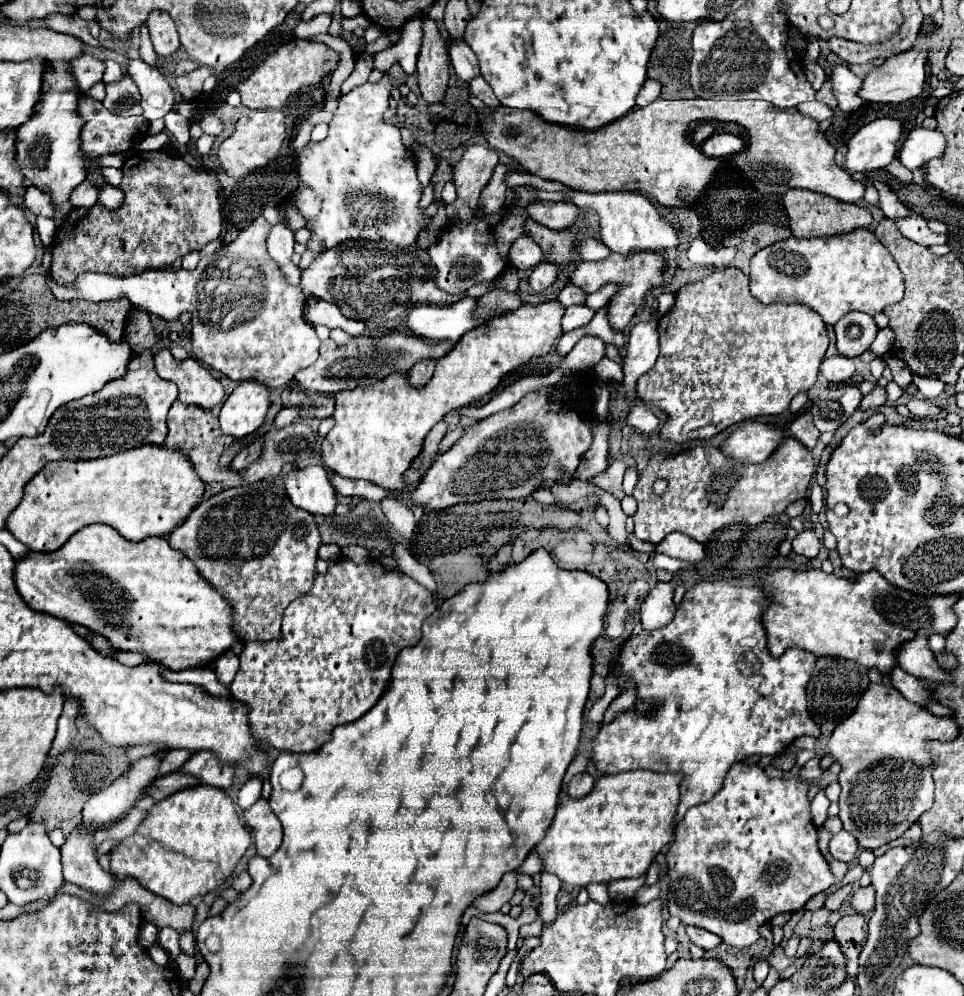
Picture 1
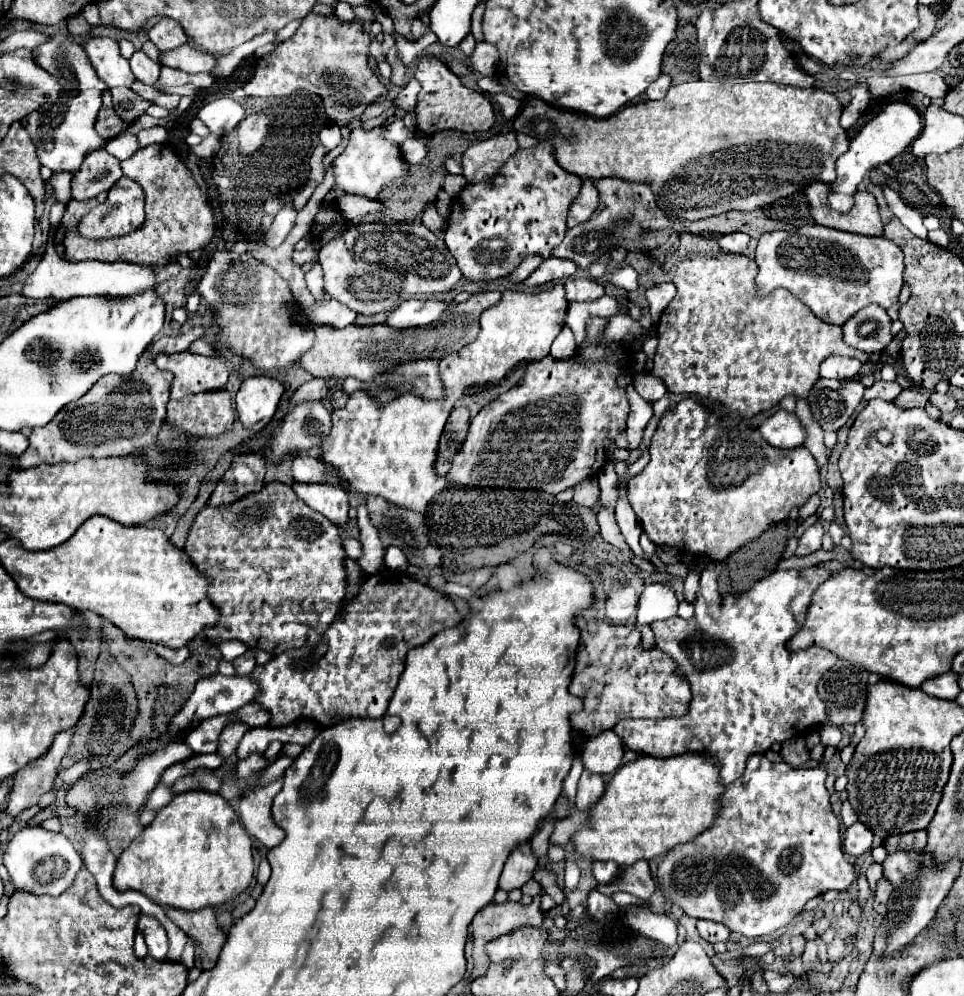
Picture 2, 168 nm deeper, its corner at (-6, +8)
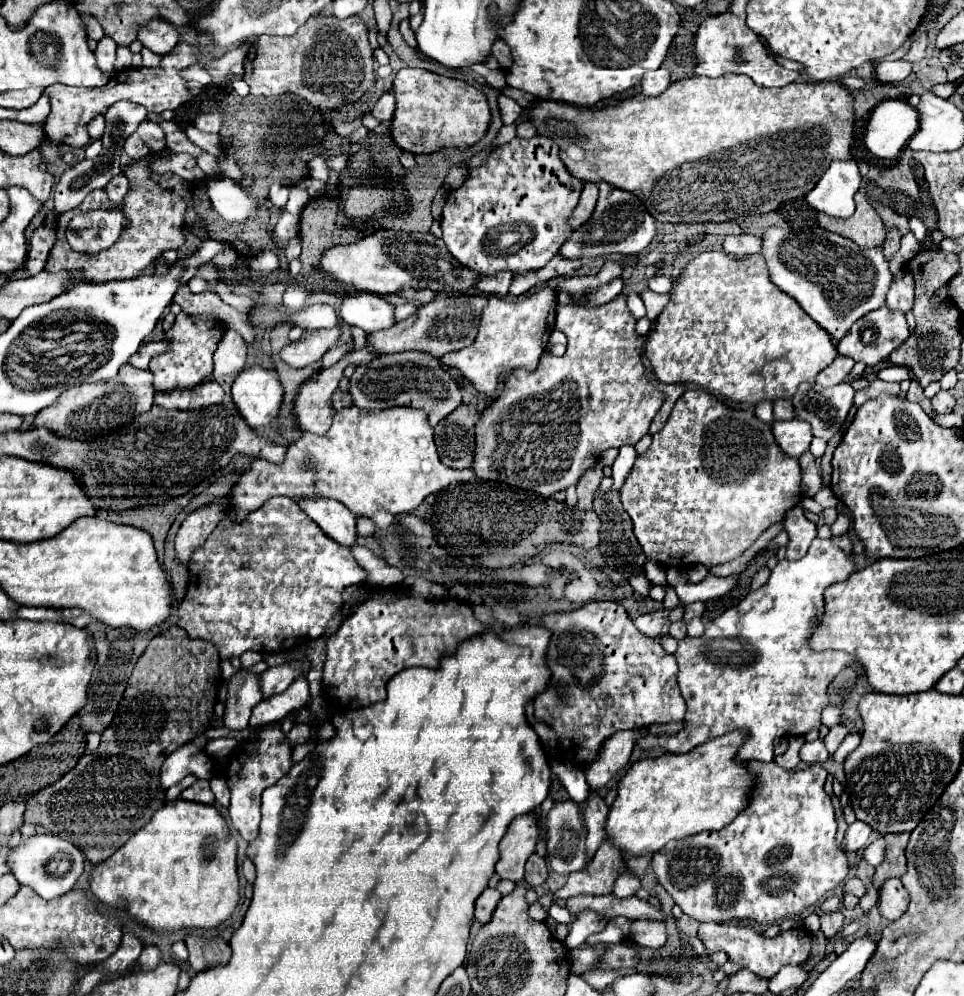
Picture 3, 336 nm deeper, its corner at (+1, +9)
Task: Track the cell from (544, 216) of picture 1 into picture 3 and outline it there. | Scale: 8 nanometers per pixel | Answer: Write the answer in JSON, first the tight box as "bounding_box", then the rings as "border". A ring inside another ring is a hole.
{"bounding_box":[570,182,598,230],"border":[[[588,182],[584,184],[584,190],[582,190],[582,196],[580,196],[580,202],[576,206],[576,210],[572,212],[570,216],[570,226],[572,230],[578,230],[584,222],[588,222],[588,218],[592,216],[592,210],[596,206],[596,200],[598,200],[598,186]]]}

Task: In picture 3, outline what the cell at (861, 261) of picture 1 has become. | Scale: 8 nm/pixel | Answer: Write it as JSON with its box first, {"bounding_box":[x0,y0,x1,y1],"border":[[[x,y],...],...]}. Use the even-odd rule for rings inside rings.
{"bounding_box":[762,226,894,344],"border":[[[820,226],[802,230],[768,228],[762,240],[762,256],[766,258],[770,280],[792,296],[832,336],[834,344],[848,334],[858,318],[886,304],[886,292],[894,276],[880,248],[860,248],[852,240]]]}

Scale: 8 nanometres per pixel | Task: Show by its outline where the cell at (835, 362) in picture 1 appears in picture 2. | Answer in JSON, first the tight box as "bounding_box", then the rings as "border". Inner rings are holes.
{"bounding_box":[821,355,861,379],"border":[[[831,355],[821,363],[821,377],[827,379],[853,379],[861,369],[859,359]]]}

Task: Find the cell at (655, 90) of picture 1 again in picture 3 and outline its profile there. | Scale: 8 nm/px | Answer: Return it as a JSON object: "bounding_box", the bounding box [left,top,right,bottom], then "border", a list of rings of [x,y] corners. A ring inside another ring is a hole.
{"bounding_box":[642,68,670,96],"border":[[[666,68],[650,70],[642,78],[642,92],[646,96],[658,96],[658,94],[662,94],[664,88],[668,88],[668,84],[670,84],[670,72]]]}

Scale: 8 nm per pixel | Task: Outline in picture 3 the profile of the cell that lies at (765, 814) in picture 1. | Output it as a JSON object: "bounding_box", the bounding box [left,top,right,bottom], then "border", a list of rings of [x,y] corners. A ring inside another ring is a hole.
{"bounding_box":[652,762,850,924],"border":[[[750,762],[750,768],[752,772],[758,776],[758,786],[752,794],[752,800],[748,804],[748,808],[744,808],[740,812],[738,818],[734,818],[728,826],[724,826],[722,830],[718,832],[700,832],[700,834],[694,834],[692,838],[682,838],[680,842],[672,842],[670,848],[664,848],[660,852],[654,854],[654,860],[652,860],[652,866],[654,866],[654,872],[658,876],[658,882],[670,892],[670,896],[674,898],[674,902],[682,908],[684,914],[700,920],[700,922],[732,922],[734,918],[736,920],[756,920],[756,922],[764,922],[764,924],[774,924],[774,922],[780,922],[784,918],[790,918],[790,916],[798,916],[802,914],[806,908],[814,906],[826,892],[830,890],[836,890],[838,886],[844,884],[846,876],[848,876],[848,870],[850,870],[850,862],[846,858],[846,852],[842,846],[836,844],[836,820],[834,820],[834,808],[832,808],[832,800],[830,796],[824,792],[824,782],[826,782],[826,770],[822,766],[808,766],[806,770],[784,770],[780,768],[778,764],[770,762],[770,764],[764,764],[764,762]]]}

